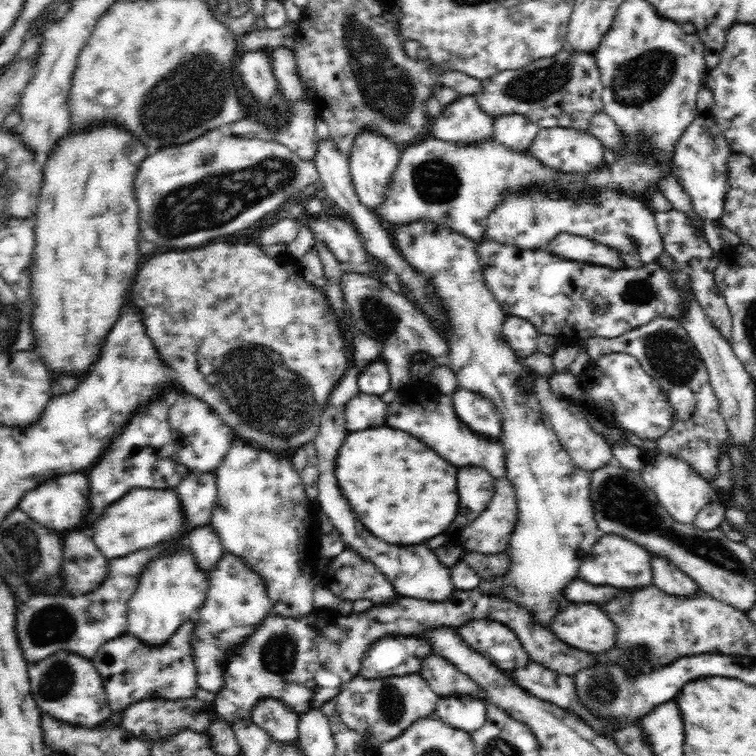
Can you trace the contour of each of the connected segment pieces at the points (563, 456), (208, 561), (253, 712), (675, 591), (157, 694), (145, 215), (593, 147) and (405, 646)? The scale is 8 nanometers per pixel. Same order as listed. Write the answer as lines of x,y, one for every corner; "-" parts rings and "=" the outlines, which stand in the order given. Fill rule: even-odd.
414,219
402,224
384,222
384,227
391,234
394,246
409,267
427,280
429,294
437,302
437,308
443,312
444,335
451,354
447,358
440,358
438,364
447,365
455,371
460,388
490,397
503,417
498,439
506,447
506,465
508,465
506,478
516,489
518,503
518,522
510,536
510,546
506,550
512,557
512,566
506,576
482,580
478,588
484,595
498,595
532,609
537,621
549,628
552,618
556,618
557,612
568,604
563,600
561,590
570,579
577,578
582,561
592,552
592,548
603,535
594,520
589,499
590,474
577,467
569,457
569,452
561,445
559,438
553,432
552,423
541,408
534,389
534,378
519,364
517,354
503,337
502,328
506,313
484,278
478,242
452,227
426,219
=
210,524
190,529
188,534
184,536
184,542
194,553
200,568
208,572
212,570
212,566
225,551
222,541
=
259,698
251,706
249,719
268,731
272,739
296,743
299,714
282,699
=
652,555
650,563
652,563
652,573
654,573
654,585
666,594
680,597
694,596
700,591
696,581
663,558
=
195,620
187,621
161,645
142,641
132,633
105,642
92,658
98,674
102,677
105,693
110,704
107,722
113,728
121,728
122,712
142,700
184,700
195,698
198,690
198,671
191,645
=
222,128
212,129
183,145
152,151
142,162
134,180
140,212
140,238
174,250
200,247
200,244
210,242
212,238
234,234
252,226
252,222
274,212
314,182
319,182
314,163
302,159
283,143
272,139
227,135
=
552,127
540,129
532,144
528,145
523,152
535,158
540,164
564,174
590,174
598,168
605,166
604,149
602,143
592,134
586,135
574,129
=
386,636
373,642
366,650
357,676
376,680
419,674
422,662
434,655
438,655
438,651
424,637

